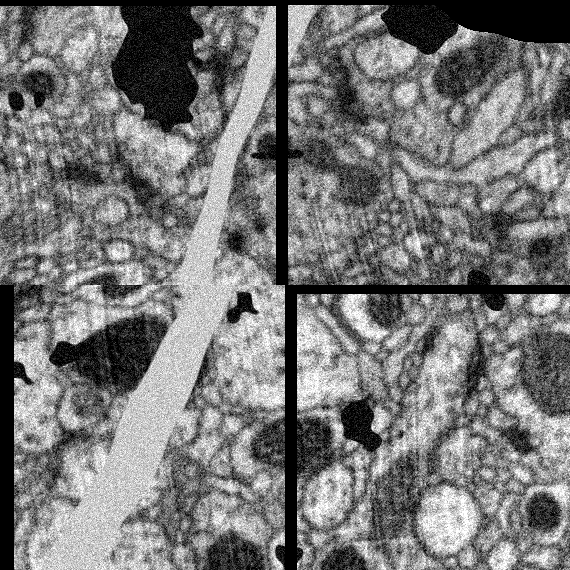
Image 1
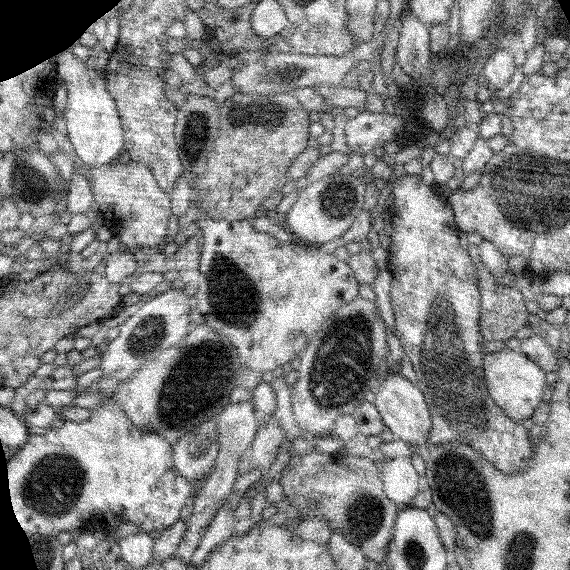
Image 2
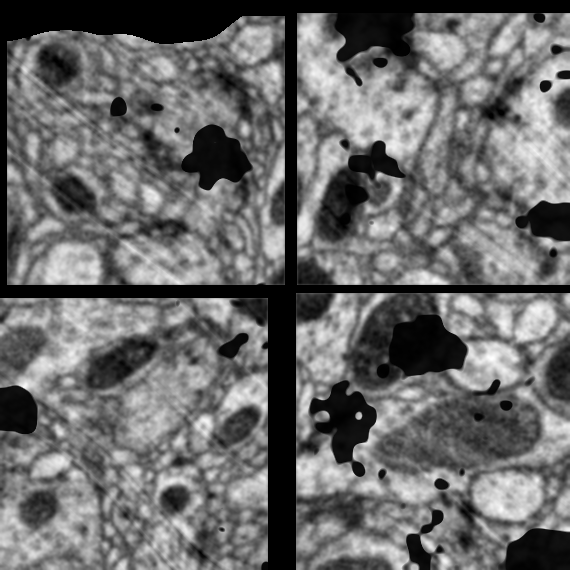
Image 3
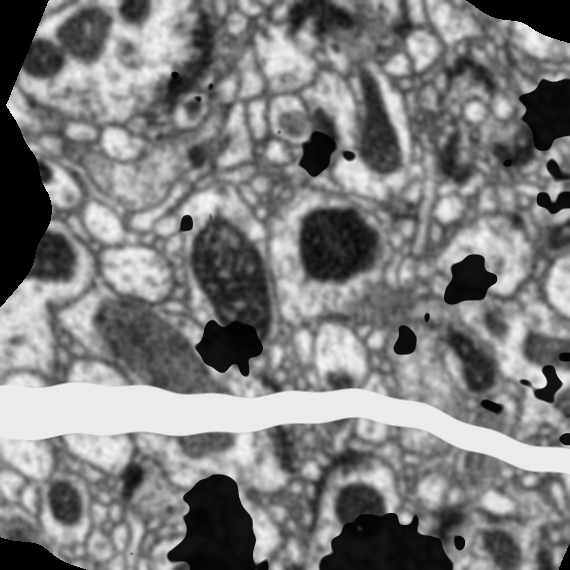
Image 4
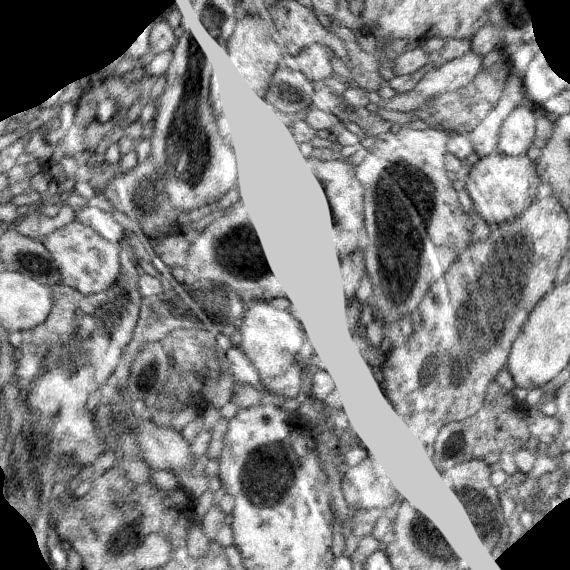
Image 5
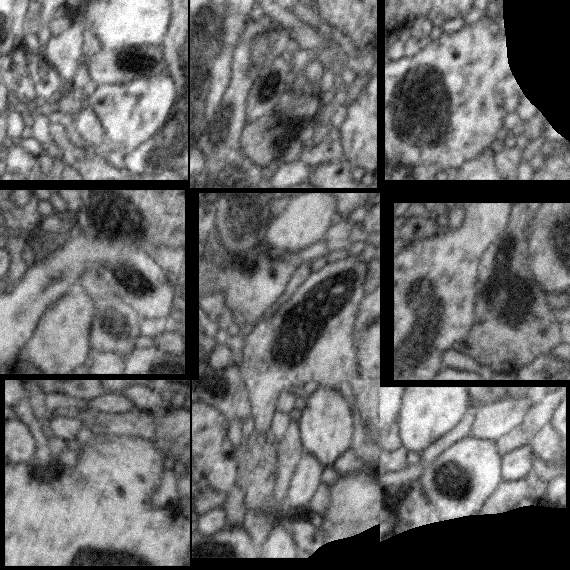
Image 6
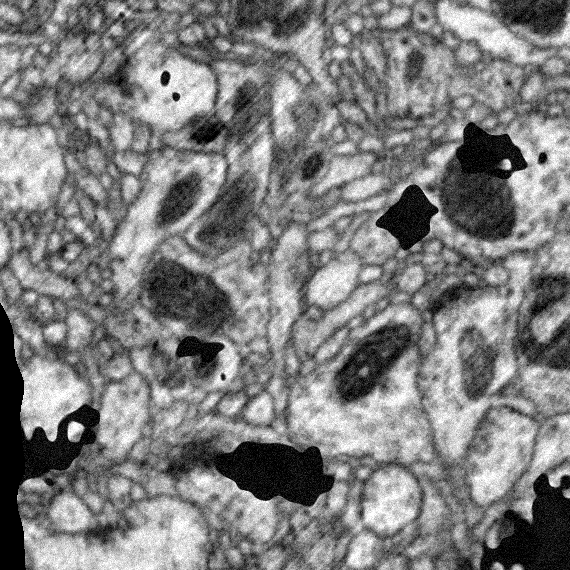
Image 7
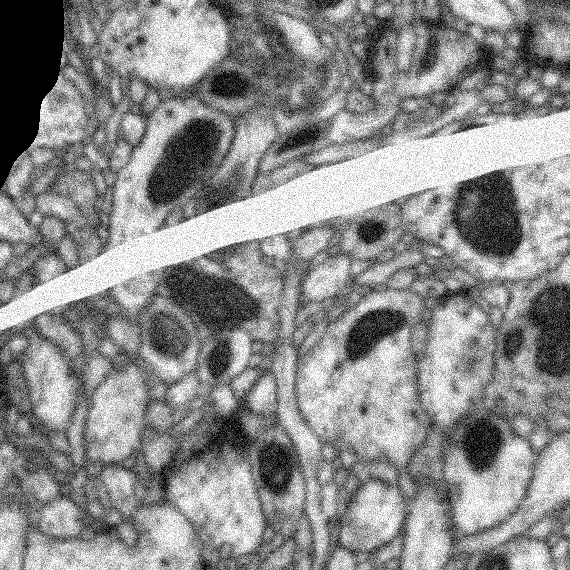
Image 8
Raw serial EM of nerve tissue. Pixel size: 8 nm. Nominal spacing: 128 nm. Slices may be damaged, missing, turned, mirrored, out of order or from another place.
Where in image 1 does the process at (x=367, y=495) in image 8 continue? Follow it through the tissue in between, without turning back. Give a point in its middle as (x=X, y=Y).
(x=328, y=500)

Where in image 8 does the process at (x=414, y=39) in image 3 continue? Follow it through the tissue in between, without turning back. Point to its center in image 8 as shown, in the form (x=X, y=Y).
(x=63, y=519)

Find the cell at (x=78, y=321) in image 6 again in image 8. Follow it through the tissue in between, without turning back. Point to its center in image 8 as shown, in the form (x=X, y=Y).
(x=114, y=421)

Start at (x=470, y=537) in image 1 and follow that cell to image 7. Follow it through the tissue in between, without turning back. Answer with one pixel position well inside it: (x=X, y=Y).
(x=501, y=450)

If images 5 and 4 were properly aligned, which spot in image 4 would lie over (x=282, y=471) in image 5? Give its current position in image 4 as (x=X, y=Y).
(x=347, y=511)

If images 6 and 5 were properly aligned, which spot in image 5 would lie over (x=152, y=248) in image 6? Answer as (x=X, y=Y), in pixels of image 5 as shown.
(x=192, y=209)

